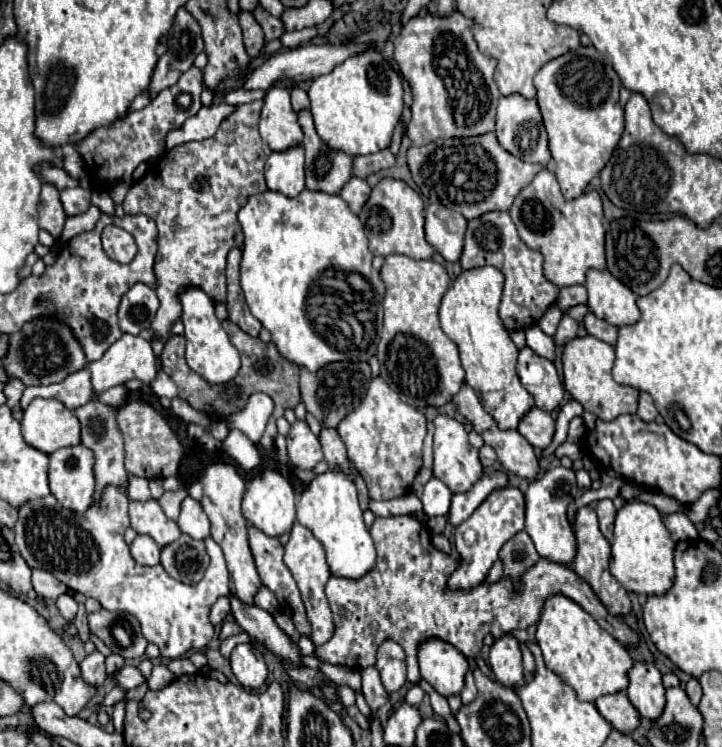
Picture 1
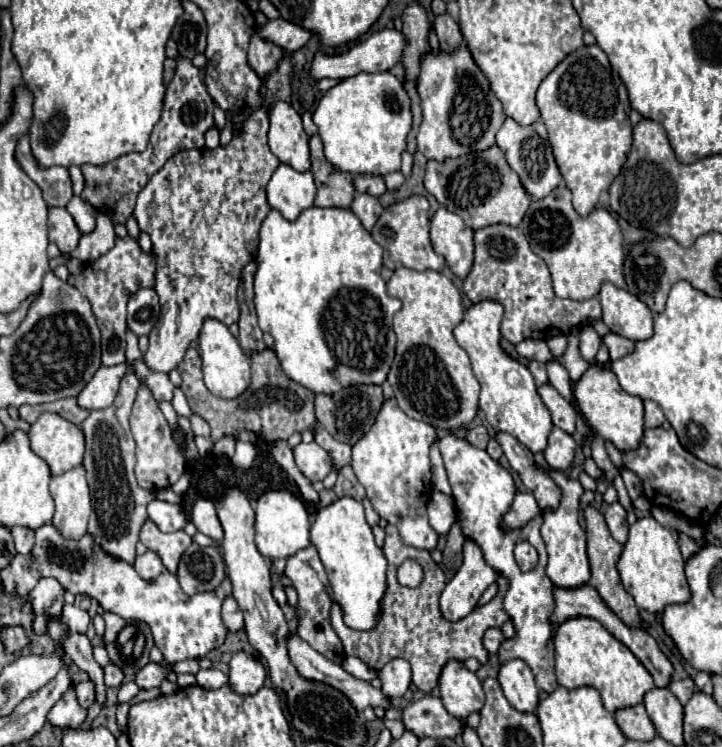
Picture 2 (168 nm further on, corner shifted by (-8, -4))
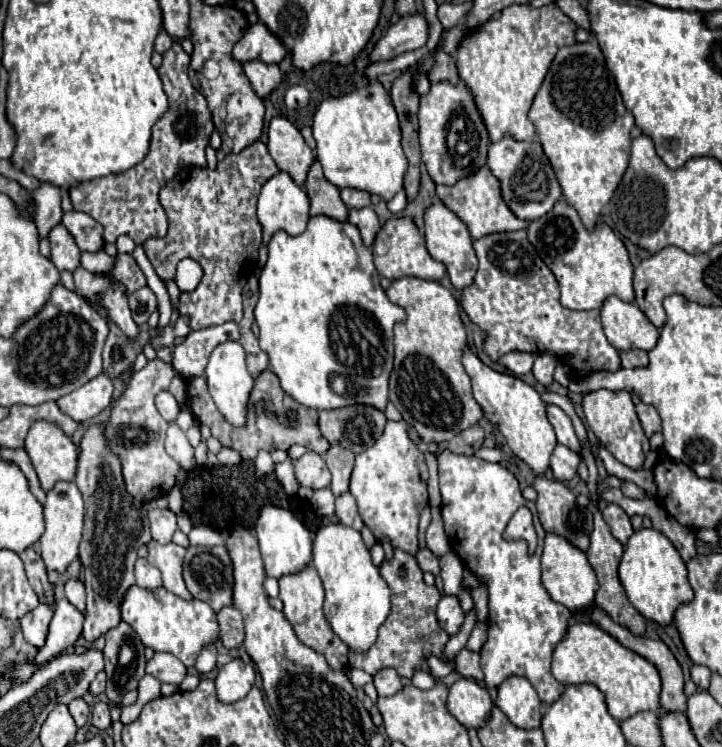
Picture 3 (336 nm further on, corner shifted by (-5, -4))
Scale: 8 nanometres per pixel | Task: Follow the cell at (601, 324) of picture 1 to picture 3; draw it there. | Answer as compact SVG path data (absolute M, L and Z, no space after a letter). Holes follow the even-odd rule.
M624 350L620 352L620 360L624 368L638 368L648 364L648 354L644 350Z

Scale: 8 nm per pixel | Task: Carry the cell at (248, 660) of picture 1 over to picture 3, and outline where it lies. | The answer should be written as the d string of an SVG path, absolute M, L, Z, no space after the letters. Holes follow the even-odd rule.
M232 658L218 672L216 694L226 704L242 700L254 686L254 680L256 680L256 670L250 664L244 664L240 658Z

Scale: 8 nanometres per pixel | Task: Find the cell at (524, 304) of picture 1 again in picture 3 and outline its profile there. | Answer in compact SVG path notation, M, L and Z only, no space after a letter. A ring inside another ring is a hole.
M526 230L518 232L496 232L482 236L474 242L474 250L478 256L478 272L474 276L474 282L462 290L460 304L470 316L474 324L478 324L486 332L484 350L492 360L502 358L504 354L512 350L524 350L524 352L548 352L556 354L564 360L566 354L572 354L572 360L566 360L572 366L572 378L580 378L582 374L588 374L592 370L618 370L620 368L620 356L618 350L608 344L608 338L604 336L602 324L600 324L600 310L570 310L560 304L560 290L554 274L550 268L542 262L542 258L536 254L532 244L526 238Z

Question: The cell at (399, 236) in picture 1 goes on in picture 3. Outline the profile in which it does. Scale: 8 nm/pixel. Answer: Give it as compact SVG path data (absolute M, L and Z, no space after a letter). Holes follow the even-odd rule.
M410 216L386 220L386 224L376 234L372 252L374 252L374 264L376 264L378 274L386 276L390 280L396 280L402 276L440 280L446 274L446 266L428 254L426 244L424 244L424 234L418 230L418 226L414 224L414 220Z

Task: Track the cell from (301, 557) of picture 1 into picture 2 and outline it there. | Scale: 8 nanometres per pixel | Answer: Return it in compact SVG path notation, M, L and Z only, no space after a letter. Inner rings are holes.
M311 544L311 548L305 548L303 552L297 552L295 556L291 556L287 560L285 576L291 580L297 596L299 596L297 608L295 608L295 614L297 614L297 630L295 632L299 634L301 640L309 642L309 646L315 648L319 654L323 654L325 658L333 658L331 662L341 666L343 664L341 658L345 658L343 644L341 644L339 636L335 634L335 630L331 626L331 620L329 620L329 612L331 612L331 606L333 606L331 586L329 586L325 568L323 568L323 564L319 560L319 554L317 554L313 544Z

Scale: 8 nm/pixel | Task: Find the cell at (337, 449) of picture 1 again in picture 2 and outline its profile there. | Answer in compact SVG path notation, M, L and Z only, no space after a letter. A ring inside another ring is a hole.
M351 466L343 468L343 472L339 472L339 478L337 478L337 484L335 484L335 494L337 498L343 498L343 496L351 496L355 500L363 500L365 498L365 488L357 482Z

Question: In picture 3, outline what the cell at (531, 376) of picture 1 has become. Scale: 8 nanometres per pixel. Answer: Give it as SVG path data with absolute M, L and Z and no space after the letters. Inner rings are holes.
M548 404L546 412L548 412L550 424L556 430L558 442L572 448L572 450L576 450L576 452L580 452L580 442L578 442L578 438L574 434L574 426L572 426L572 420L568 418L568 414L562 408L558 408L556 404Z

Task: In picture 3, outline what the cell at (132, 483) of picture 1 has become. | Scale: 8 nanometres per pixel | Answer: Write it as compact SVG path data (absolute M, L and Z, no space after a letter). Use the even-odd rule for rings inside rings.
M154 508L148 512L148 518L150 518L150 528L152 528L152 538L158 540L160 544L170 542L178 528L176 514L168 508Z

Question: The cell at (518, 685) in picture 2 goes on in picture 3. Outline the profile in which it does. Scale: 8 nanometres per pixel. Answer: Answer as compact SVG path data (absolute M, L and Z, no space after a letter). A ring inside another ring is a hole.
M510 676L498 686L496 706L518 728L540 726L540 698L524 676Z

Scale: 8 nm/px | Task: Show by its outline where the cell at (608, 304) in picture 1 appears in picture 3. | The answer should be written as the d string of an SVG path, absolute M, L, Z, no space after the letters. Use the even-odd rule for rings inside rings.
M608 296L604 300L602 326L608 342L616 350L650 350L660 334L634 302L624 302L618 296Z

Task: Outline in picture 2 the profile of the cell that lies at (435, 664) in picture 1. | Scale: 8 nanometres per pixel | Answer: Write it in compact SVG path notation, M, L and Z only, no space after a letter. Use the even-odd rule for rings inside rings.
M451 660L439 678L441 700L447 712L455 718L467 718L471 712L481 712L485 694L479 678L469 672L461 662Z

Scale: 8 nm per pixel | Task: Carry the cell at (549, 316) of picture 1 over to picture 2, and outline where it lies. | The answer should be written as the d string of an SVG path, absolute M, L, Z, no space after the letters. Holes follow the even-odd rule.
M555 336L555 338L549 338L547 340L547 346L549 346L549 350L551 350L551 354L553 356L563 356L565 354L565 350L567 350L567 336Z

